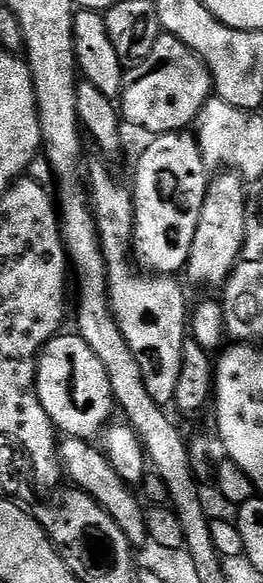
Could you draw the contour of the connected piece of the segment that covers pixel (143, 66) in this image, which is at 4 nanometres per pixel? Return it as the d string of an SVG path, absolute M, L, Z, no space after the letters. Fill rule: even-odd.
M163 33L152 53L125 72L122 81L120 115L127 124L157 137L195 126L202 107L212 97L210 71L204 61L184 41Z

